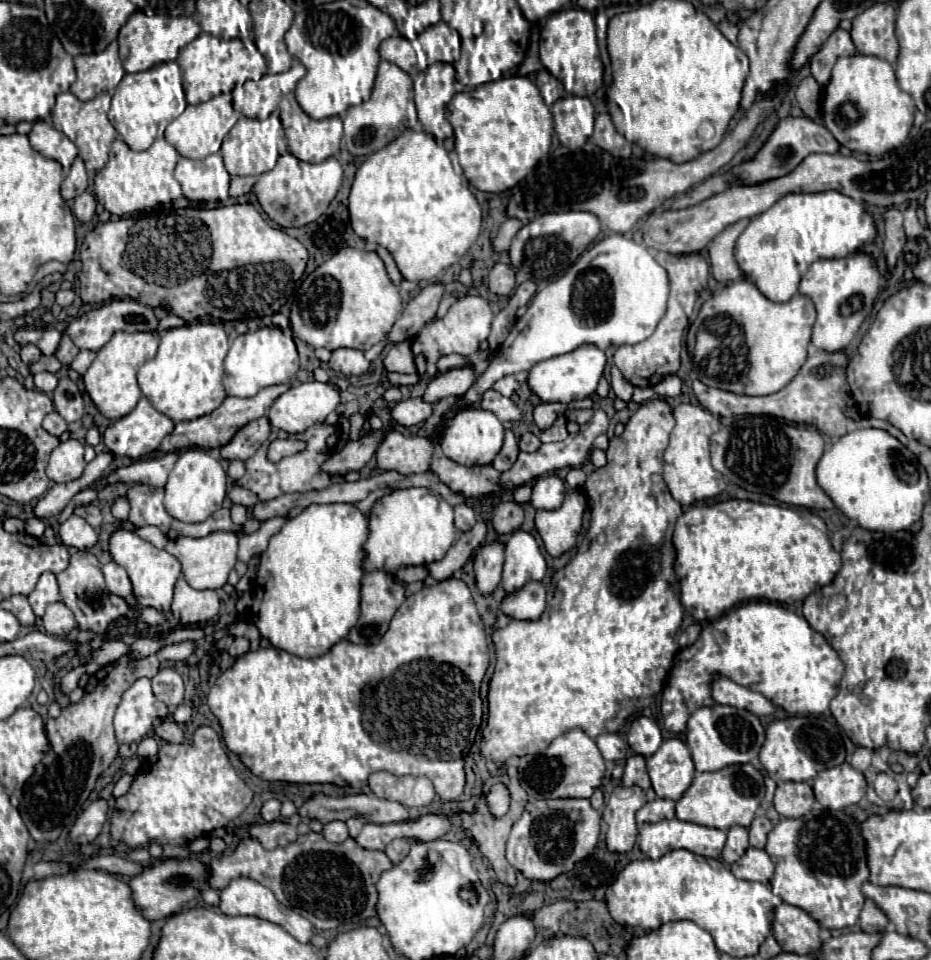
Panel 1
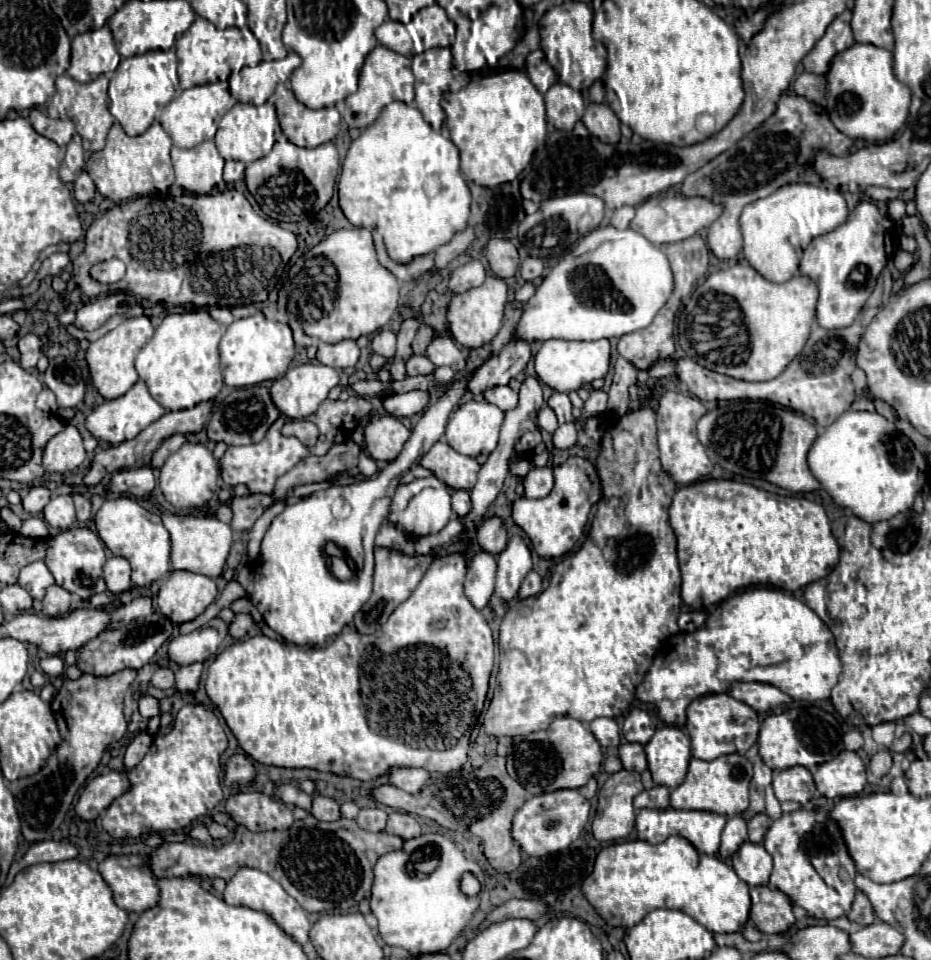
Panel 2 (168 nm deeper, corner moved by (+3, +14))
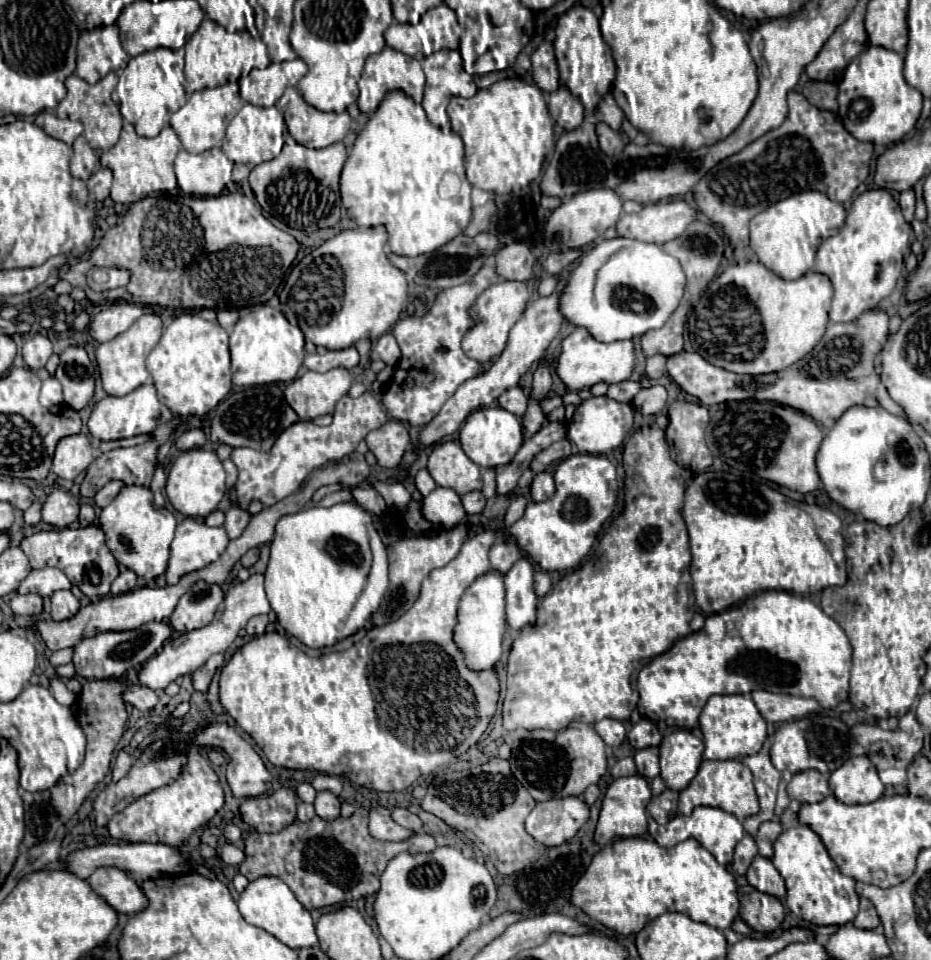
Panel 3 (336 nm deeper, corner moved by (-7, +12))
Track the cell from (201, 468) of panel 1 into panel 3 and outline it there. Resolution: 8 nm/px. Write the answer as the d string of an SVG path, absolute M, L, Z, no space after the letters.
M206 449L184 451L178 455L174 465L170 467L168 481L166 481L166 495L168 495L168 501L172 503L172 507L176 511L180 511L182 515L206 517L208 513L218 509L218 503L226 493L224 479L226 479L226 473L224 473L222 461L218 459L218 455L214 451L206 451Z

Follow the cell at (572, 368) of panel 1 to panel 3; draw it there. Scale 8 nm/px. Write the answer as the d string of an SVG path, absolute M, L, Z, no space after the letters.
M576 327L568 337L560 343L560 355L556 361L556 373L562 383L570 391L590 389L592 385L604 381L608 385L626 381L634 369L634 345L632 341L614 341L614 343L600 343L596 341L586 329Z

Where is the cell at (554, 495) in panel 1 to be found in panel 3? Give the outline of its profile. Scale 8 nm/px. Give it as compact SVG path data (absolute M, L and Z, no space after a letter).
M544 471L544 473L536 473L532 485L530 485L530 497L532 501L546 501L554 495L556 485L554 485L554 477L552 473Z

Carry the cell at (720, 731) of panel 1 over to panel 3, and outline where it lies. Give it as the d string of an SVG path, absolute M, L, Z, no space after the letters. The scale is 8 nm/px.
M712 695L702 709L700 729L704 733L704 759L742 759L756 755L766 739L766 721L758 713L752 697L746 695Z

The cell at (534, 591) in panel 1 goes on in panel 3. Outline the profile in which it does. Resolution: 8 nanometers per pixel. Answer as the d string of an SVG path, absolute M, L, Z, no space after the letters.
M536 571L534 575L534 591L538 597L544 597L550 591L550 577L544 571Z

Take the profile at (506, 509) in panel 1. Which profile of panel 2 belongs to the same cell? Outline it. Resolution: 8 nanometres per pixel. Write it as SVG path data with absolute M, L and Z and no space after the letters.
M490 517L478 529L476 539L478 539L478 545L482 549L486 549L492 555L498 555L508 543L508 533L504 531L504 525L502 525L502 521L498 517Z

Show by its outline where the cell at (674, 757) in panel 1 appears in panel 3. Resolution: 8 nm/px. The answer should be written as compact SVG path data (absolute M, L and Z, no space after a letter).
M676 729L660 743L660 777L668 789L682 791L698 773L704 743L686 729Z

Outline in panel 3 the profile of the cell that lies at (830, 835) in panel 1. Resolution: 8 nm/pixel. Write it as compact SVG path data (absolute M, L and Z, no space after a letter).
M798 823L778 837L774 843L772 863L786 881L784 901L796 917L814 925L846 925L854 921L860 901L856 893L856 879L840 873L838 865L828 855L820 835L814 833L808 825Z

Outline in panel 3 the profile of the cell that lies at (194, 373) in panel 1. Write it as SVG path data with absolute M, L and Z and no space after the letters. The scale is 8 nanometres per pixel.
M184 313L164 329L162 339L146 359L146 369L154 379L160 401L174 415L204 415L214 409L232 387L228 333L216 321L206 321L196 313Z

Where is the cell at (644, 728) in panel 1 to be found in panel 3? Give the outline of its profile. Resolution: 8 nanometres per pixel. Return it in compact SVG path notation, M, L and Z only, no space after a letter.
M640 719L628 733L628 741L632 747L636 749L644 749L644 747L652 747L652 745L660 745L662 735L658 731L658 727L650 721L650 719Z

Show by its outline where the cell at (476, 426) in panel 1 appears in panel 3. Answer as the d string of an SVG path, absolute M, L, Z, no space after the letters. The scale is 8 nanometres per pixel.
M482 407L478 411L472 411L462 429L460 429L460 443L464 451L468 451L470 459L476 459L480 467L500 467L512 461L520 445L524 443L522 435L522 421L514 413L502 409L502 407Z

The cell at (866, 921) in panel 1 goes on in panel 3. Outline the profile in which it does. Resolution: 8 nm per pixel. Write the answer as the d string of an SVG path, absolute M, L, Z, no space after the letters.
M864 897L860 899L860 913L856 915L854 925L858 929L876 929L876 927L880 927L880 917L878 917L872 901L868 901Z

